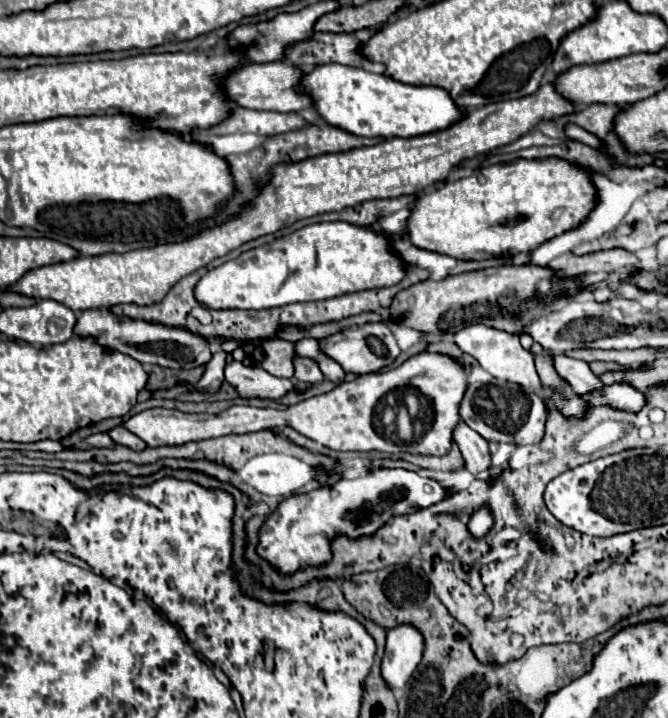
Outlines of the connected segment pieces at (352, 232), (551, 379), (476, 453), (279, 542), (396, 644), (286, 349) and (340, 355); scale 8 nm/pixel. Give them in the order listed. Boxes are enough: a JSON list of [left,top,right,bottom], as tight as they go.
[[194,222,406,310],[534,356,558,386],[452,420,490,474],[258,468,448,574],[382,622,424,690],[258,339,294,378],[320,322,400,374]]

